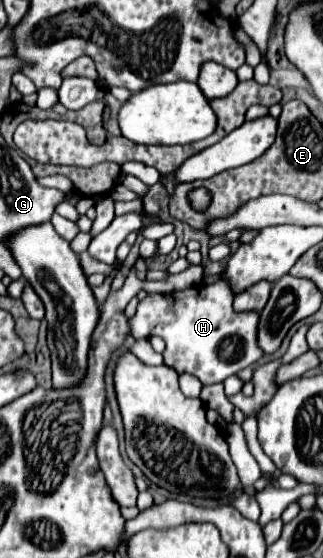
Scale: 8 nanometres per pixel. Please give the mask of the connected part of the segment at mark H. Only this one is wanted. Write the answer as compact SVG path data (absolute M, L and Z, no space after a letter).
M219 279L211 285L195 285L167 295L147 295L129 319L129 329L133 339L159 335L167 343L163 365L177 371L177 375L189 373L203 385L213 385L263 357L257 347L257 323L259 313L233 311L233 291L225 279Z

